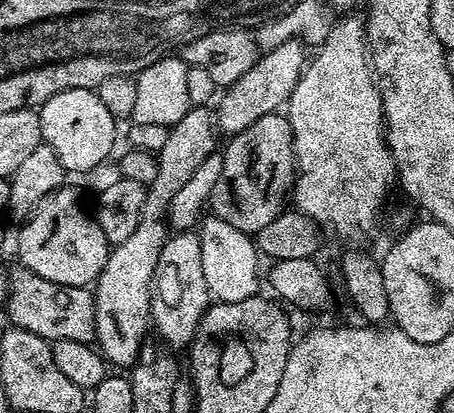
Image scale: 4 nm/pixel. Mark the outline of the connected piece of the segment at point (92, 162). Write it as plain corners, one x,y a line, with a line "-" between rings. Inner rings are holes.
69,88
65,92
57,92
49,96
37,113
41,120
43,141
61,160
64,171
86,175
108,161
111,149
115,146
115,126
117,120
101,104
95,90
85,88

